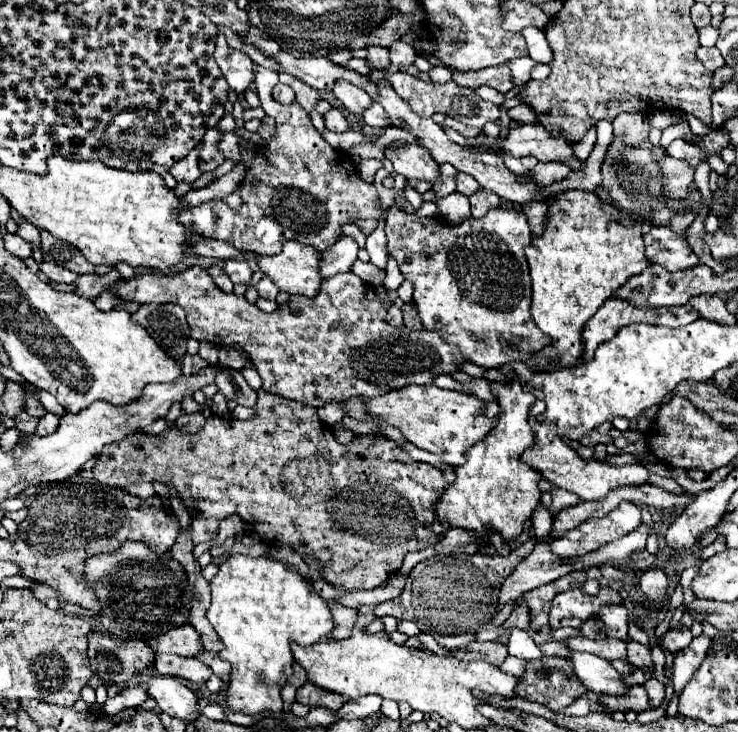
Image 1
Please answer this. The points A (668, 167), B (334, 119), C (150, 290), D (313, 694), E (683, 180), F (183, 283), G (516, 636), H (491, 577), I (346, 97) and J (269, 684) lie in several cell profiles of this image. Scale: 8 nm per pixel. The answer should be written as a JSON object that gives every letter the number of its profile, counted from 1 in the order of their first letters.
{"A":1,"B":2,"C":3,"D":4,"E":1,"F":3,"G":5,"H":6,"I":7,"J":8}

